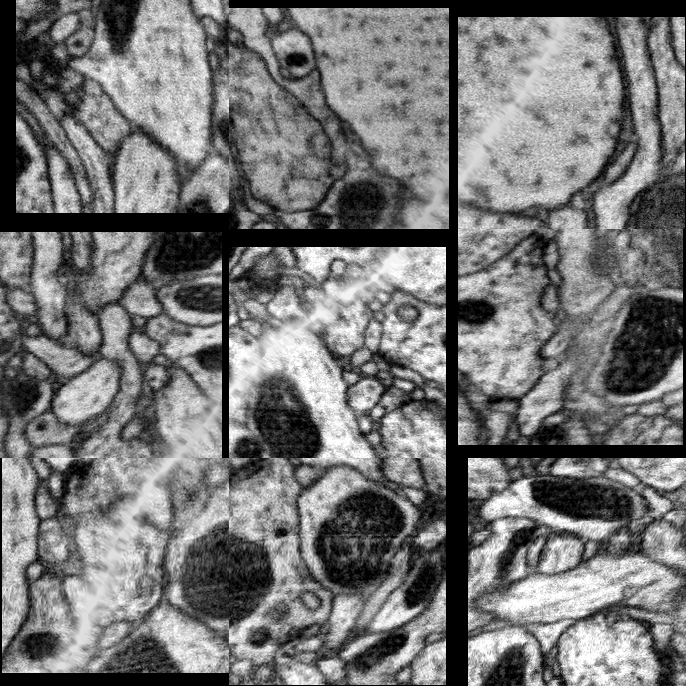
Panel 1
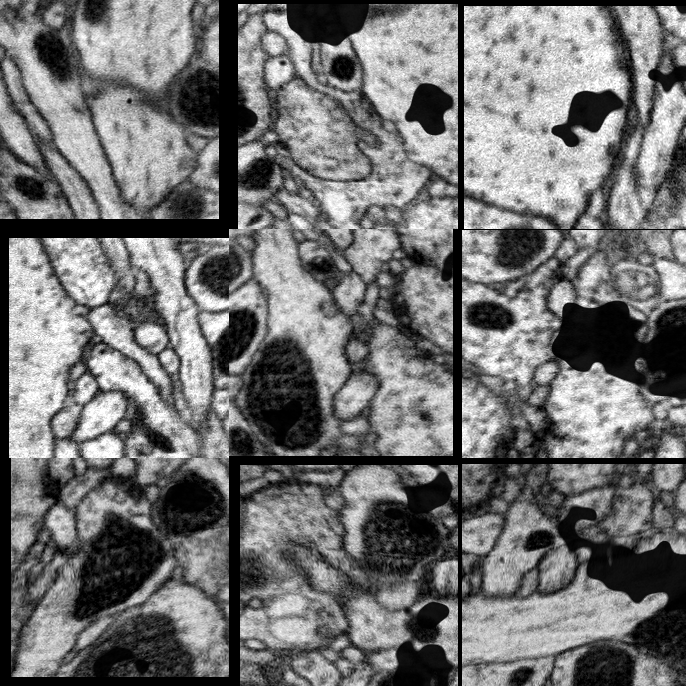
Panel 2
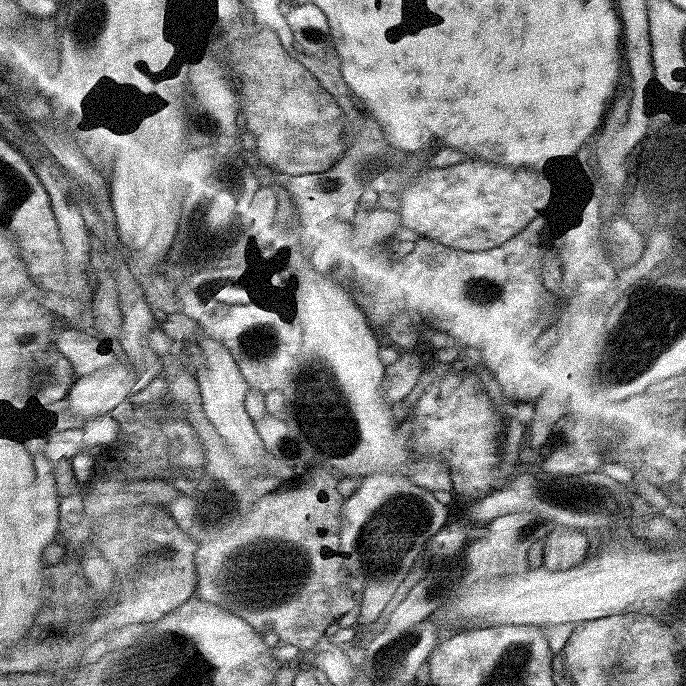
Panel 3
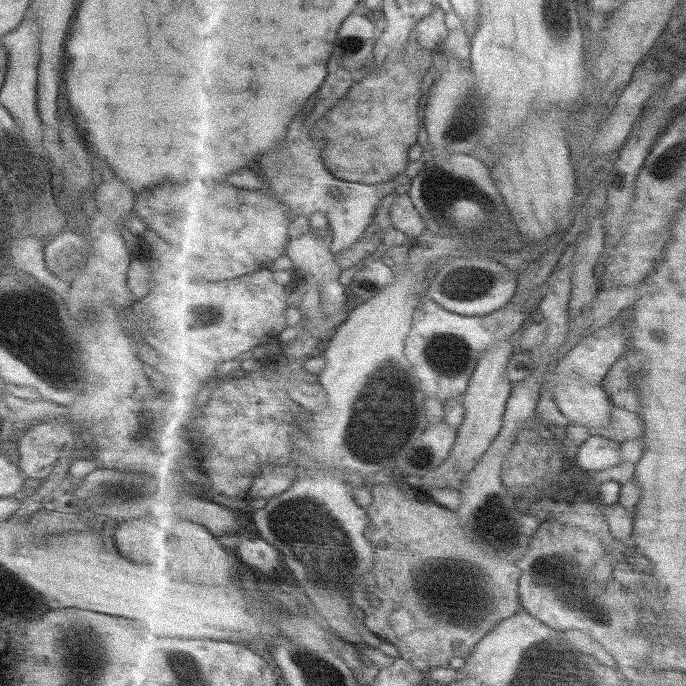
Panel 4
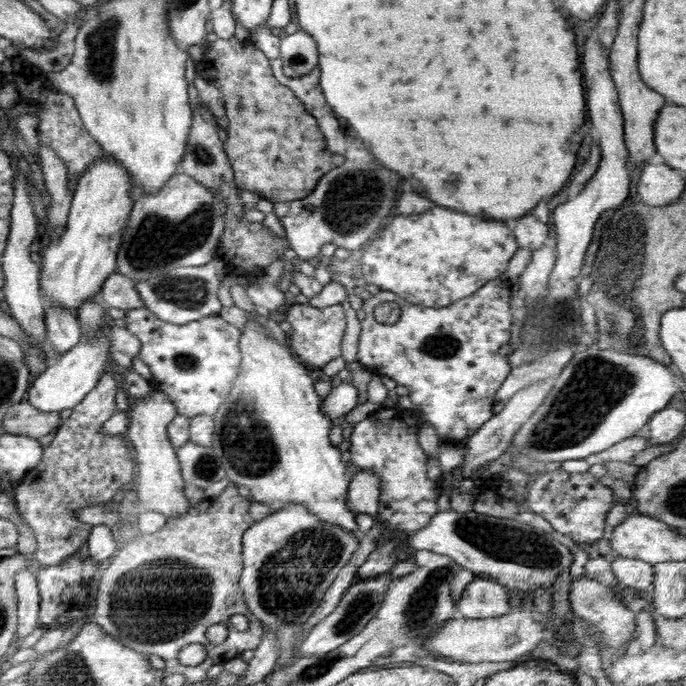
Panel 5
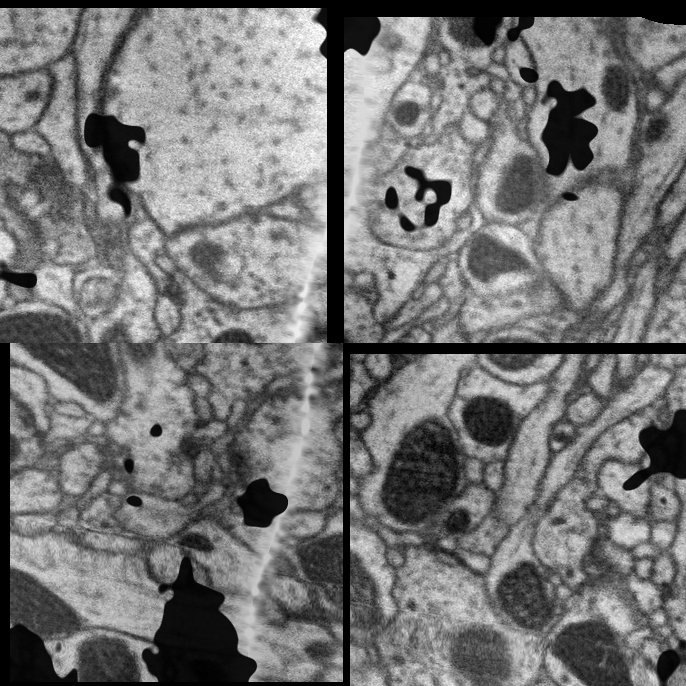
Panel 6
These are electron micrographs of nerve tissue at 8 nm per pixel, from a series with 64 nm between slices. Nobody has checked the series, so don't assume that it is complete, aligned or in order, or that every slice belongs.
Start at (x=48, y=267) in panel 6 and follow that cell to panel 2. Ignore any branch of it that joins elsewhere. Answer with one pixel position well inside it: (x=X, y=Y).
(x=678, y=281)

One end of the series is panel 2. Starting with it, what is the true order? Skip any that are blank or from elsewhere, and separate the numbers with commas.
2, 6, 4, 3, 1, 5

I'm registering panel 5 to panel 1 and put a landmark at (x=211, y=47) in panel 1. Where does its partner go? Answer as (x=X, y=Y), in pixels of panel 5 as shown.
(x=191, y=71)

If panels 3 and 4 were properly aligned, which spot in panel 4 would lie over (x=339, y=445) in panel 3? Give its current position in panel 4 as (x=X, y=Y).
(x=367, y=451)

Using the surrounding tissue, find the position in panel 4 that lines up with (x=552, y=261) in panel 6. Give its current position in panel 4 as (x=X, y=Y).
(x=505, y=186)

